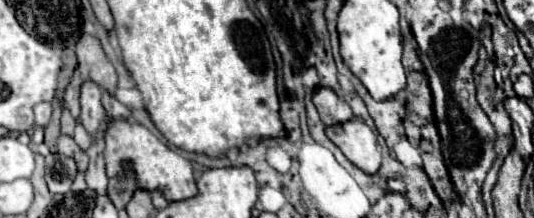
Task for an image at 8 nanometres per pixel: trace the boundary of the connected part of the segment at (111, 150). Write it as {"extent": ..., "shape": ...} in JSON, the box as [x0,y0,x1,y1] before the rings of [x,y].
{"extent":[105,120,197,202],"shape":[[[125,120],[113,122],[105,134],[105,160],[107,176],[115,176],[127,164],[127,160],[131,160],[139,186],[143,190],[161,190],[169,202],[185,200],[193,196],[193,192],[197,192],[191,162],[165,146],[153,132],[149,132],[141,124],[127,124]]]}

